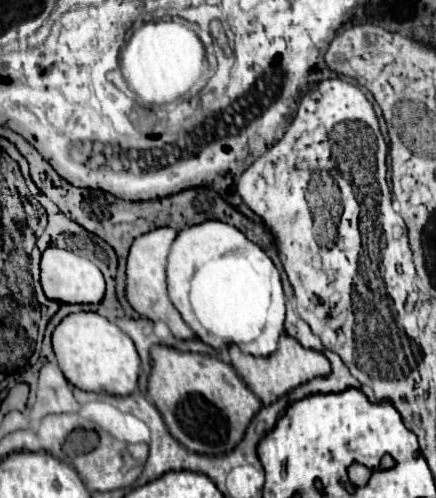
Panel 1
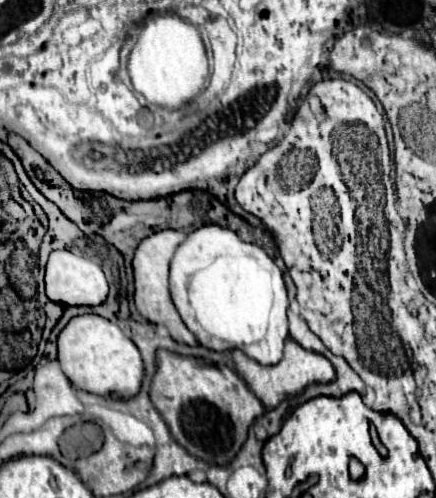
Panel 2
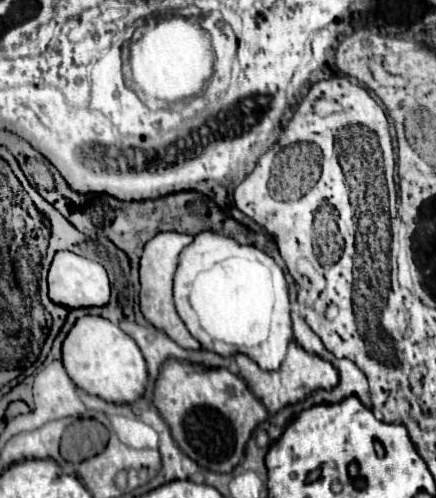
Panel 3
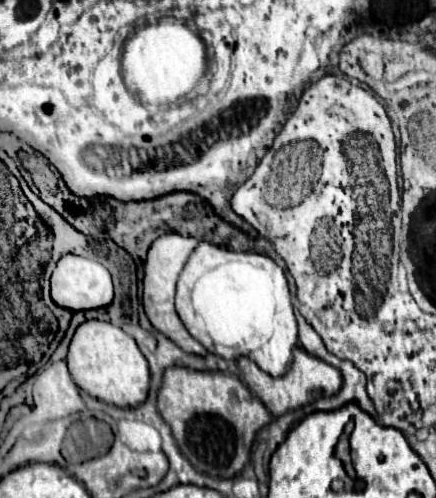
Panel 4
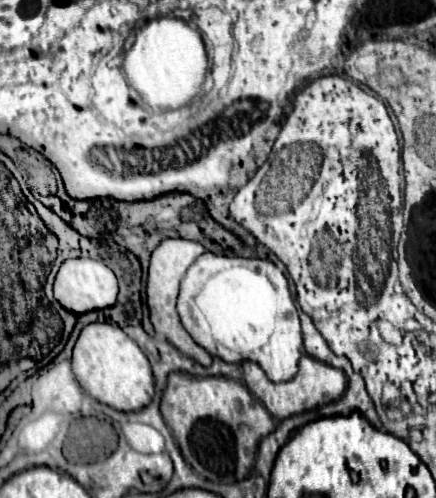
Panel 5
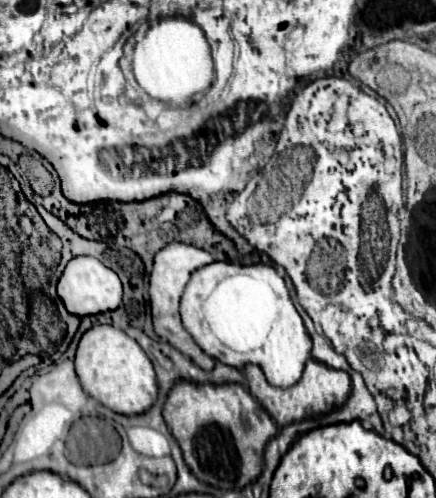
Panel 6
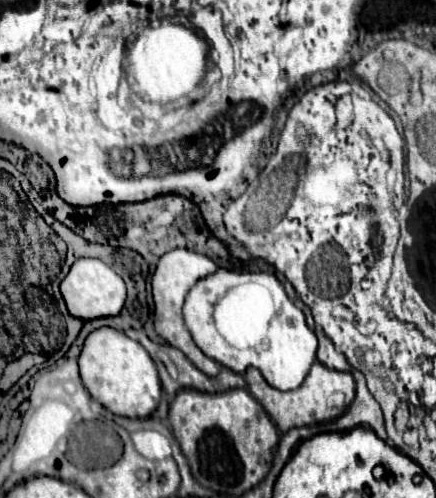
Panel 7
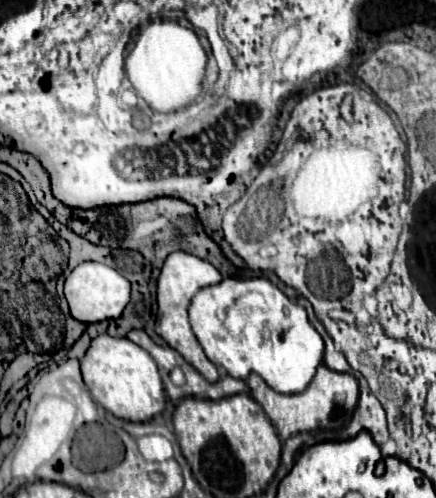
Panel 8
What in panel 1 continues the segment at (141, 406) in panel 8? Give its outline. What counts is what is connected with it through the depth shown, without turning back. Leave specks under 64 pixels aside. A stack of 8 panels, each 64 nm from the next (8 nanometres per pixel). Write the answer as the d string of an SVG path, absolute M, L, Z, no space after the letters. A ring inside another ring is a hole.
M96 312L68 314L52 332L52 348L66 380L88 392L126 396L136 390L140 358L132 340L110 320Z

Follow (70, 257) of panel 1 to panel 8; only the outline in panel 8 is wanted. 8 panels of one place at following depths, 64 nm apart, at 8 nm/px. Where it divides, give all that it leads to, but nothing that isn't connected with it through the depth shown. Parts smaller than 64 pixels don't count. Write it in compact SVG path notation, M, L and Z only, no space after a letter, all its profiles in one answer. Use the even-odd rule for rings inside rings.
M84 262L78 264L70 276L64 282L64 296L70 306L72 318L90 324L90 322L102 322L110 318L118 318L122 310L126 308L130 300L130 282L118 274L114 268L106 264L96 264L96 262Z

